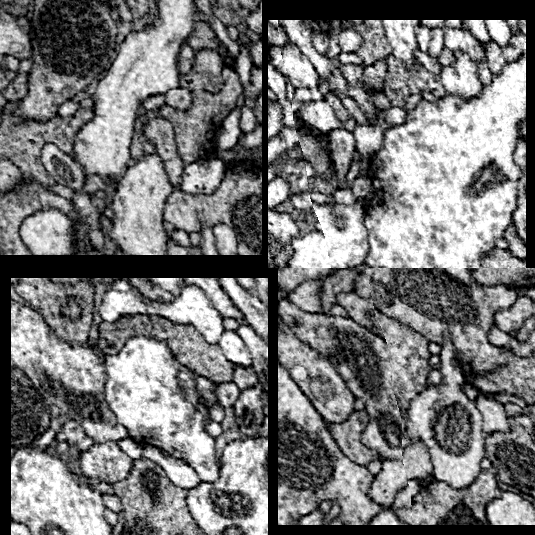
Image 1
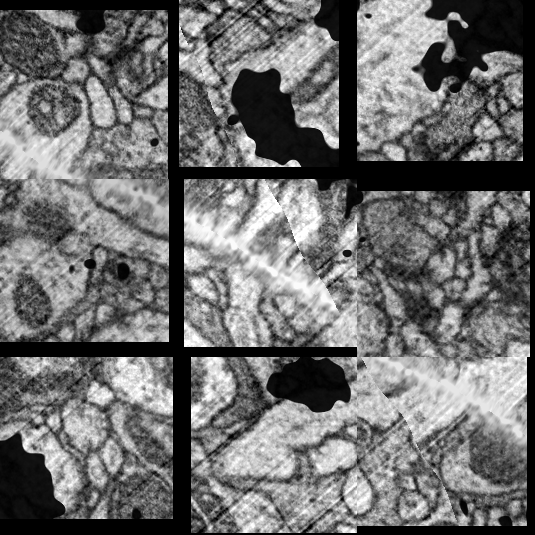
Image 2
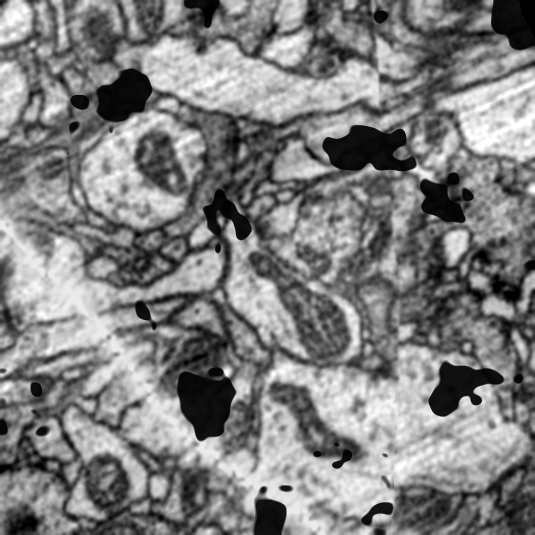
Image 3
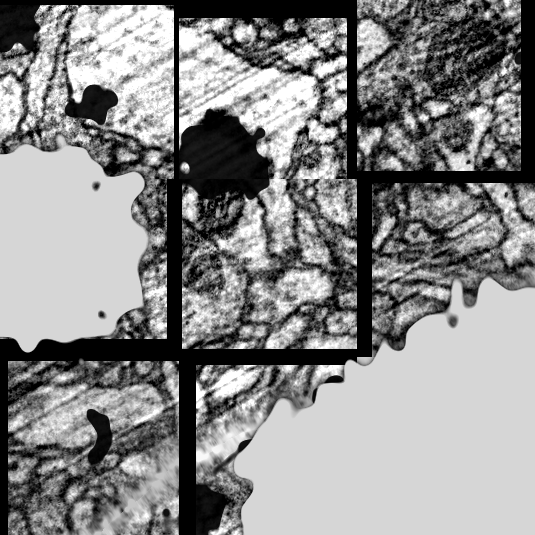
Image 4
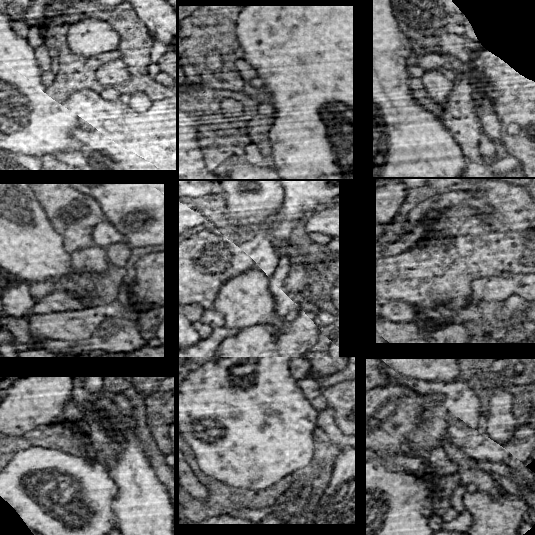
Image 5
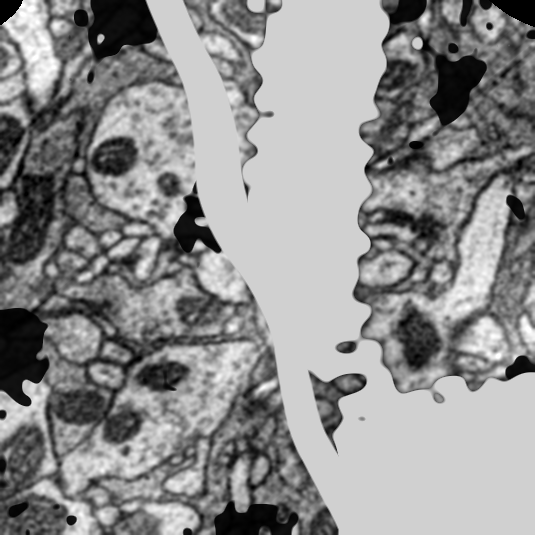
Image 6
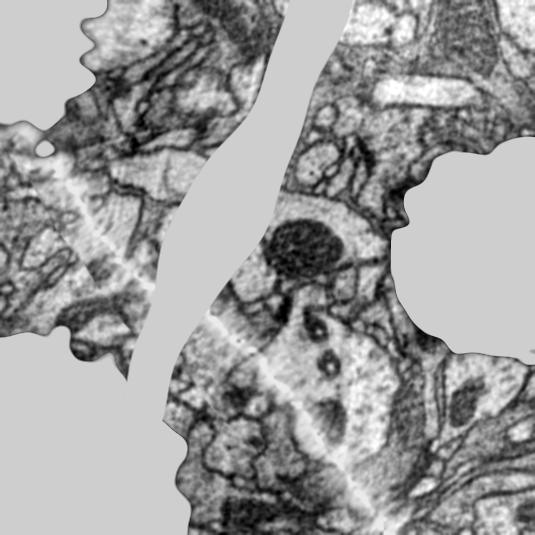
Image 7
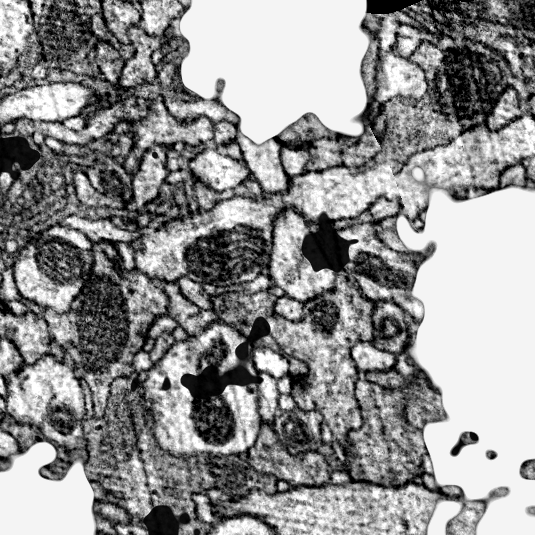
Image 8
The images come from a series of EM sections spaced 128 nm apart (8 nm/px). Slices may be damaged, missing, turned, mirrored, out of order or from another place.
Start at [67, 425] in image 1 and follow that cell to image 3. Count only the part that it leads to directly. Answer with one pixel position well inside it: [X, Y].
[73, 80]

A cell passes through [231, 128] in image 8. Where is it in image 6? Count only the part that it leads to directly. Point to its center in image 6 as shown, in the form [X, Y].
[441, 271]

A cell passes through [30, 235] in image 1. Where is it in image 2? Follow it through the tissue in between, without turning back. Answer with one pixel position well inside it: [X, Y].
[334, 455]

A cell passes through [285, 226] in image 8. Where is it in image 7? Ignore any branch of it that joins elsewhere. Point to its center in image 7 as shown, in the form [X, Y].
[252, 280]

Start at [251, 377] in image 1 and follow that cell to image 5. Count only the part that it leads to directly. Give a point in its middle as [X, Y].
[300, 367]

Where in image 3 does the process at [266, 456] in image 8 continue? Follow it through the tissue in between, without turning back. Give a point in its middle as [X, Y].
[217, 129]

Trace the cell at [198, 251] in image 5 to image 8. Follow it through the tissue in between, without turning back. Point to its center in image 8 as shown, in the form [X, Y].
[324, 345]

